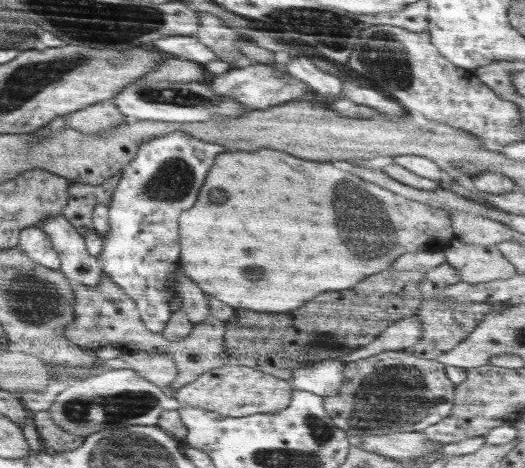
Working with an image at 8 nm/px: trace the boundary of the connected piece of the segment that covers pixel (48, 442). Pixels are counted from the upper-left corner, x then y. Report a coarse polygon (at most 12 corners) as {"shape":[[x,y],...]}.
{"shape":[[47,410],[33,414],[49,451],[74,450],[85,440],[54,425]]}

